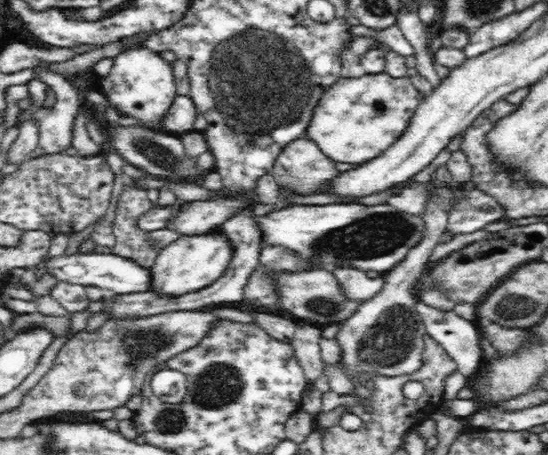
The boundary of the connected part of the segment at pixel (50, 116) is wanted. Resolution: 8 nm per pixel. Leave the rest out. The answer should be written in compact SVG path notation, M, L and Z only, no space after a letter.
M39 61L34 67L35 73L40 74L40 80L50 86L56 93L56 102L51 108L41 107L35 109L27 121L33 121L38 124L39 139L38 146L43 154L61 154L65 153L73 145L73 130L77 114L80 112L80 95L70 79L59 75L56 71L48 69L51 63L48 61Z

